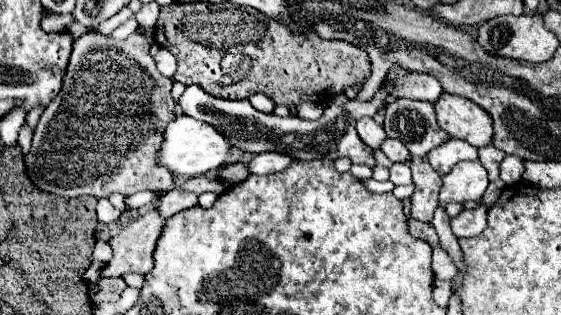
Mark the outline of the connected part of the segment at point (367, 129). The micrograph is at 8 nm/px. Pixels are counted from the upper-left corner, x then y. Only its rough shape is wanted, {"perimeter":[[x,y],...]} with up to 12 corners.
{"perimeter":[[361,118],[357,132],[367,146],[379,148],[387,138],[373,118]]}

